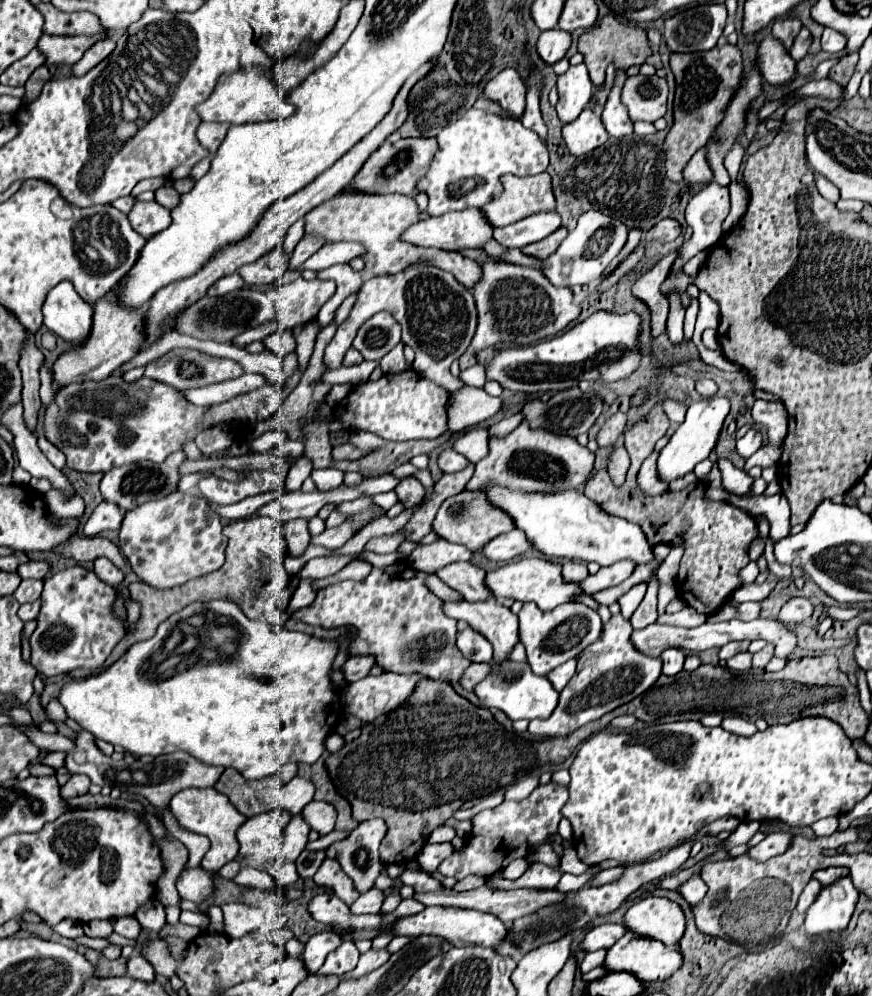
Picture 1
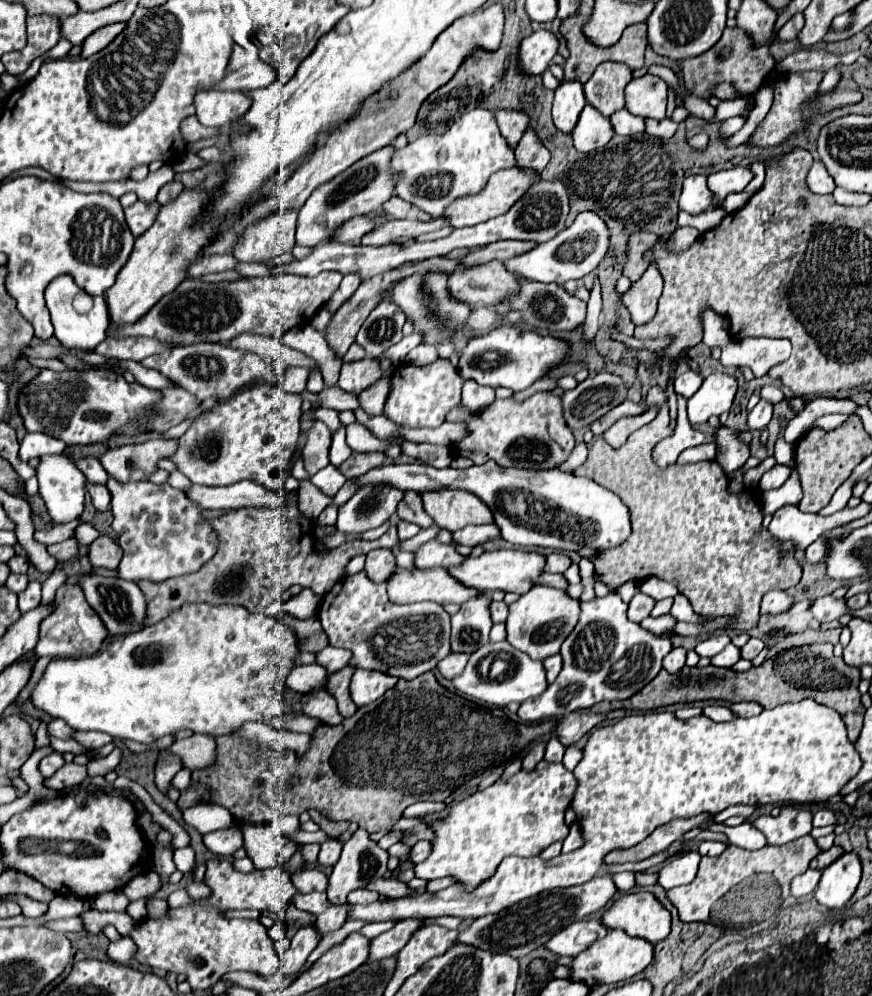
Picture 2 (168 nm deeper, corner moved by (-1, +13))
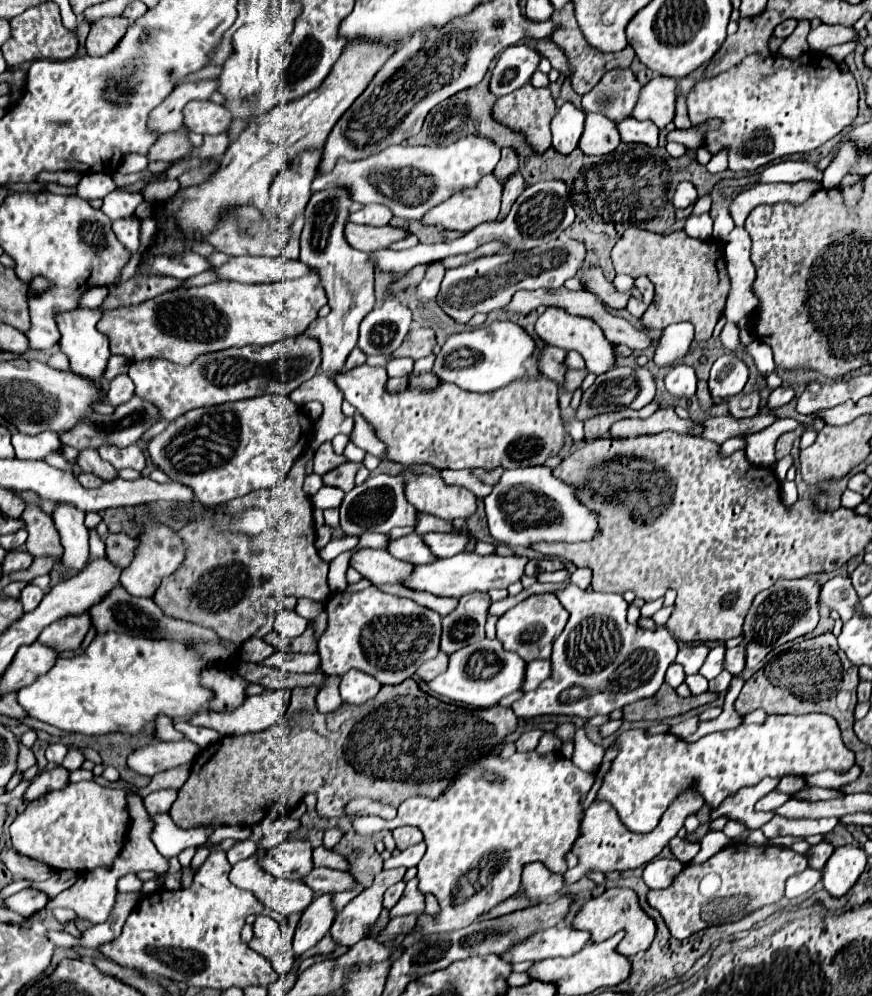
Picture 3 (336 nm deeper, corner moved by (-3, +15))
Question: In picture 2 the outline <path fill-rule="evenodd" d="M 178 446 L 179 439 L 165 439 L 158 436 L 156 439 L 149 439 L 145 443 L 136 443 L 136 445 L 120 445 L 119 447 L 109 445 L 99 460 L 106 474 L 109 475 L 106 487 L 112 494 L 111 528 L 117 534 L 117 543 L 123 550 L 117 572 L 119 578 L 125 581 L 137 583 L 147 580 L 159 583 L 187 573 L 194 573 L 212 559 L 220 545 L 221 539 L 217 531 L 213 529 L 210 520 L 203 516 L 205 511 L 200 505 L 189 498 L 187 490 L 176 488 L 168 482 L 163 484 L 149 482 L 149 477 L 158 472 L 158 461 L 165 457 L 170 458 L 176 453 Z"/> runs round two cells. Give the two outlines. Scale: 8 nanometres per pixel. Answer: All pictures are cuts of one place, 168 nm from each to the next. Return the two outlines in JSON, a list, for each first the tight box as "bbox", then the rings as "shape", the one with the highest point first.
[{"bbox":[99,436,179,483],"shape":[[[161,436],[136,445],[109,445],[99,461],[109,478],[117,483],[149,481],[158,472],[158,461],[170,458],[178,446],[179,439]]]},{"bbox":[106,478,221,583],"shape":[[[111,478],[106,487],[112,494],[111,528],[123,550],[117,570],[119,578],[134,583],[143,580],[159,583],[199,571],[216,554],[221,539],[210,520],[203,516],[205,511],[189,498],[187,490],[176,488],[168,482],[122,484]]]}]

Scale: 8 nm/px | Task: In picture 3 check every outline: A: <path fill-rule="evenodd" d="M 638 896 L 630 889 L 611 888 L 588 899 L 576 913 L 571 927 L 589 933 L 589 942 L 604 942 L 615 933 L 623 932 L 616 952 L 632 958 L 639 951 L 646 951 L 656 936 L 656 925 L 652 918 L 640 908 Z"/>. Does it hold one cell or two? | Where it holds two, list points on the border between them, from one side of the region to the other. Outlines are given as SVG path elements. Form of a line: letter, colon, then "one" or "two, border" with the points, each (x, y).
A: one

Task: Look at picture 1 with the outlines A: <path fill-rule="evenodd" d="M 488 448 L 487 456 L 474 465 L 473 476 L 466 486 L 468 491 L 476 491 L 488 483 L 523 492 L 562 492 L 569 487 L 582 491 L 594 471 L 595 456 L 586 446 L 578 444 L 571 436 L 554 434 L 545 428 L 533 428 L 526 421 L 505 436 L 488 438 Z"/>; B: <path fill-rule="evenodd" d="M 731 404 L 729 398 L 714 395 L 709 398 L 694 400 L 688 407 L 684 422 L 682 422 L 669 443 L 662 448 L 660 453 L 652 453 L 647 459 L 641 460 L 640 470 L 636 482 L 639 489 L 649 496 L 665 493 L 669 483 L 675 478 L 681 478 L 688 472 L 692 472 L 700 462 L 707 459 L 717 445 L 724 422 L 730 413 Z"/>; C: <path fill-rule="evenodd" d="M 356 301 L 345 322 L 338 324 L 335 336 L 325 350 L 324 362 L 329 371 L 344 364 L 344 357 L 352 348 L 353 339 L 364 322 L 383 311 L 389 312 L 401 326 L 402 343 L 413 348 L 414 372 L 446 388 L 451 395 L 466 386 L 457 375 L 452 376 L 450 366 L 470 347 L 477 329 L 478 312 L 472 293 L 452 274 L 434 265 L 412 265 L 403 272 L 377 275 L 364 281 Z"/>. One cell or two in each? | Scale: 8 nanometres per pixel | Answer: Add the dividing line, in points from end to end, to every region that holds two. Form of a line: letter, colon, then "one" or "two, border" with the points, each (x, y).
A: one
B: two, border (659, 454), (656, 459), (658, 477), (668, 483)
C: one

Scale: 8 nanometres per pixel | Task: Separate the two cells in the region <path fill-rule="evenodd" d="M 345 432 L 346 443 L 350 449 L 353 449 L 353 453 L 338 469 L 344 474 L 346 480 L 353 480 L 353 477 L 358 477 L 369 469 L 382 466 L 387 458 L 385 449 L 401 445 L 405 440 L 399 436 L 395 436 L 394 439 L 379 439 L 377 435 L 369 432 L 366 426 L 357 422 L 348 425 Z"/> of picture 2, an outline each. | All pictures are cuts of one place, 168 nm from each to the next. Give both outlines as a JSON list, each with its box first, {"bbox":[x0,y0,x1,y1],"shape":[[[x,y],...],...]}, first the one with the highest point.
[{"bbox":[345,423,404,452],"shape":[[[352,423],[345,428],[345,440],[353,452],[385,451],[386,448],[404,443],[404,438],[395,436],[394,439],[379,439],[377,435],[369,432],[366,426]]]},{"bbox":[338,451,386,480],"shape":[[[385,451],[353,452],[338,469],[344,474],[346,480],[353,480],[353,477],[358,477],[369,469],[382,466],[386,458]]]}]

